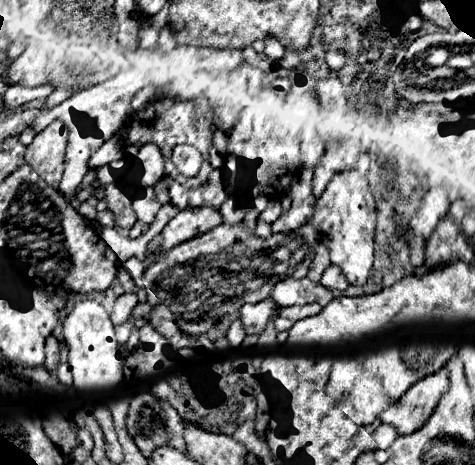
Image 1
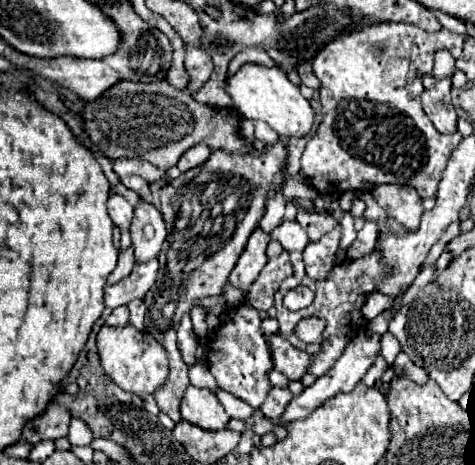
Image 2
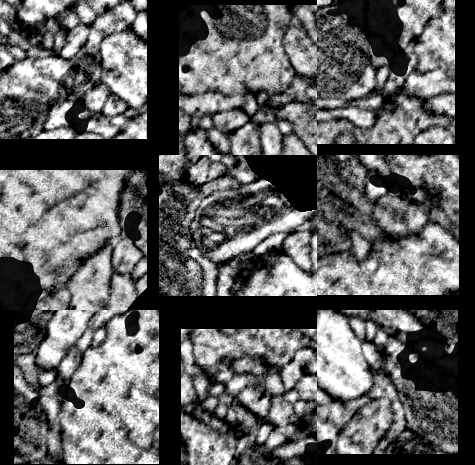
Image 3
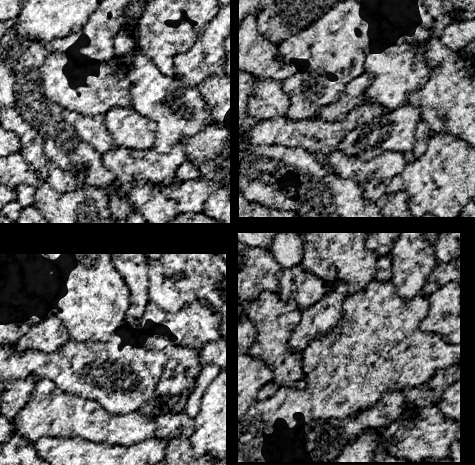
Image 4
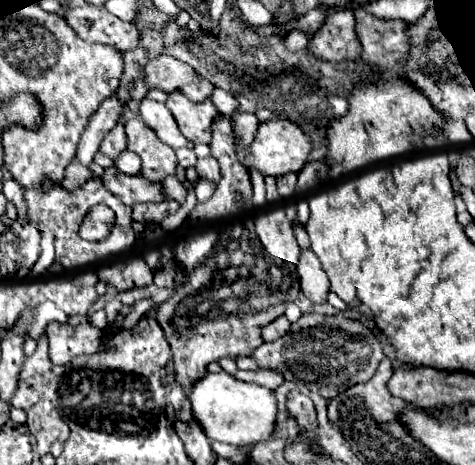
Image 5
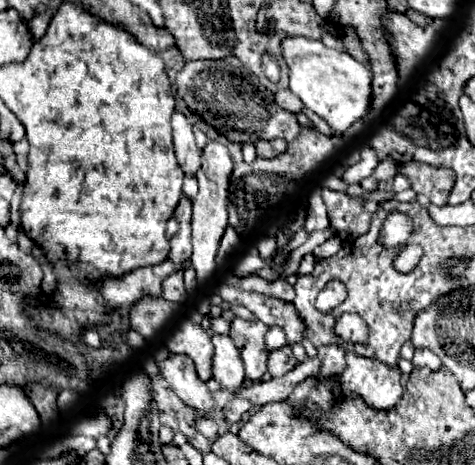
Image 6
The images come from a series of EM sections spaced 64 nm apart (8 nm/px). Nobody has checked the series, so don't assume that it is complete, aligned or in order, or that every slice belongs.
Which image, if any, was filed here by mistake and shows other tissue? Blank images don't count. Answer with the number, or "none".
4

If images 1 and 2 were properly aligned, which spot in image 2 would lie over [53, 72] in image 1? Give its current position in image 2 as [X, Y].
[450, 271]

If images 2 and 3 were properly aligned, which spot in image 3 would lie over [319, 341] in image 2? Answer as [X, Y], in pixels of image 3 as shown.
[435, 122]

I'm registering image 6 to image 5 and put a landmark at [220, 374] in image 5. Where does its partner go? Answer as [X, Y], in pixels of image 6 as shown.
[339, 127]

